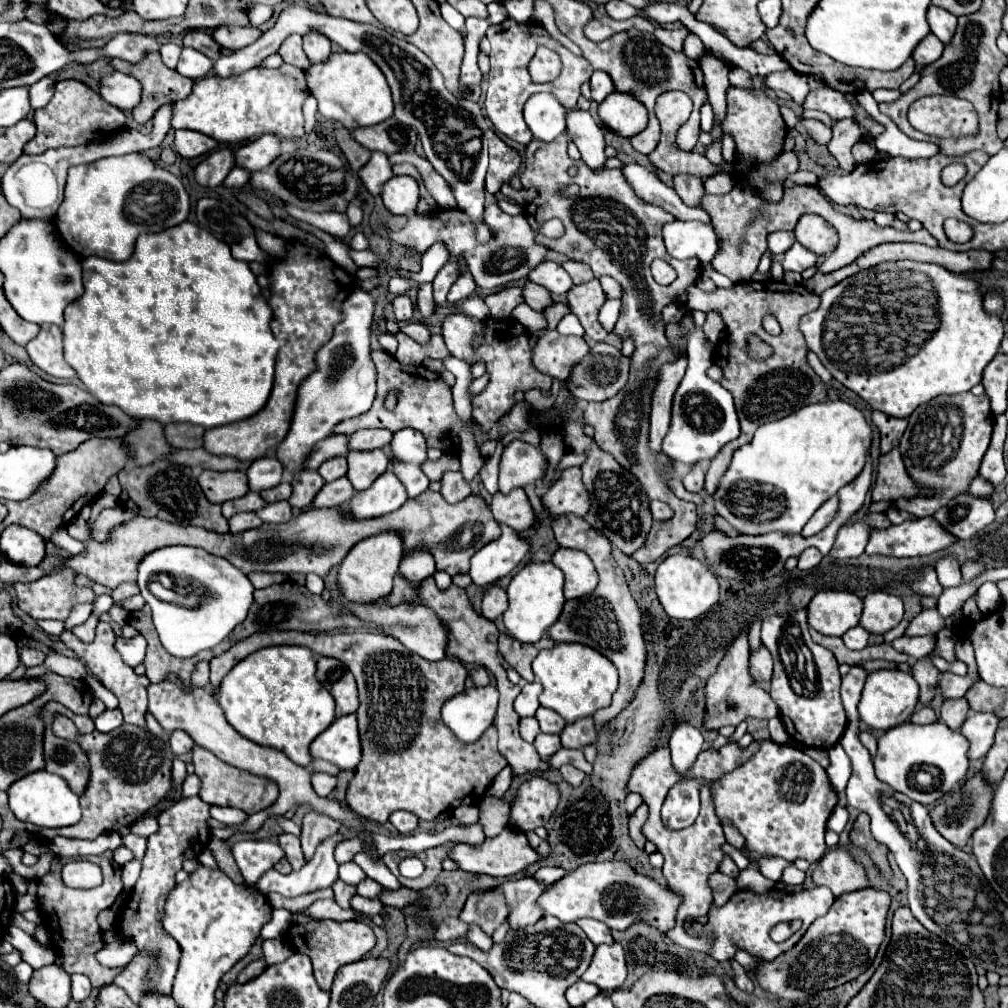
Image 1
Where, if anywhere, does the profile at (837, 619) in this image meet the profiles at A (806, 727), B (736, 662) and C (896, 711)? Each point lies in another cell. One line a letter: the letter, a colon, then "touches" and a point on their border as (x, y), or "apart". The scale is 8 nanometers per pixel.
A: touches (807, 618)
B: apart
C: apart

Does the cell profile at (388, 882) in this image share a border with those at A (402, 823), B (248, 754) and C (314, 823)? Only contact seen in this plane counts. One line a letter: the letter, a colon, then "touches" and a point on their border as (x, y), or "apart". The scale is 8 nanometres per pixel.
A: apart
B: touches (370, 857)
C: apart

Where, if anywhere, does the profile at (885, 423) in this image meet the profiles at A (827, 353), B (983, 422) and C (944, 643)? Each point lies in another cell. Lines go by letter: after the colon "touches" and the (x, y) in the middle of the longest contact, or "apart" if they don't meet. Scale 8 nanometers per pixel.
A: touches (889, 415)
B: touches (903, 433)
C: apart

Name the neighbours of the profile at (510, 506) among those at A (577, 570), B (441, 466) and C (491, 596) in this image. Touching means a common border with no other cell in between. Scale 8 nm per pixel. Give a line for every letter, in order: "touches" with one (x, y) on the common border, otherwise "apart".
A: apart
B: apart
C: apart

